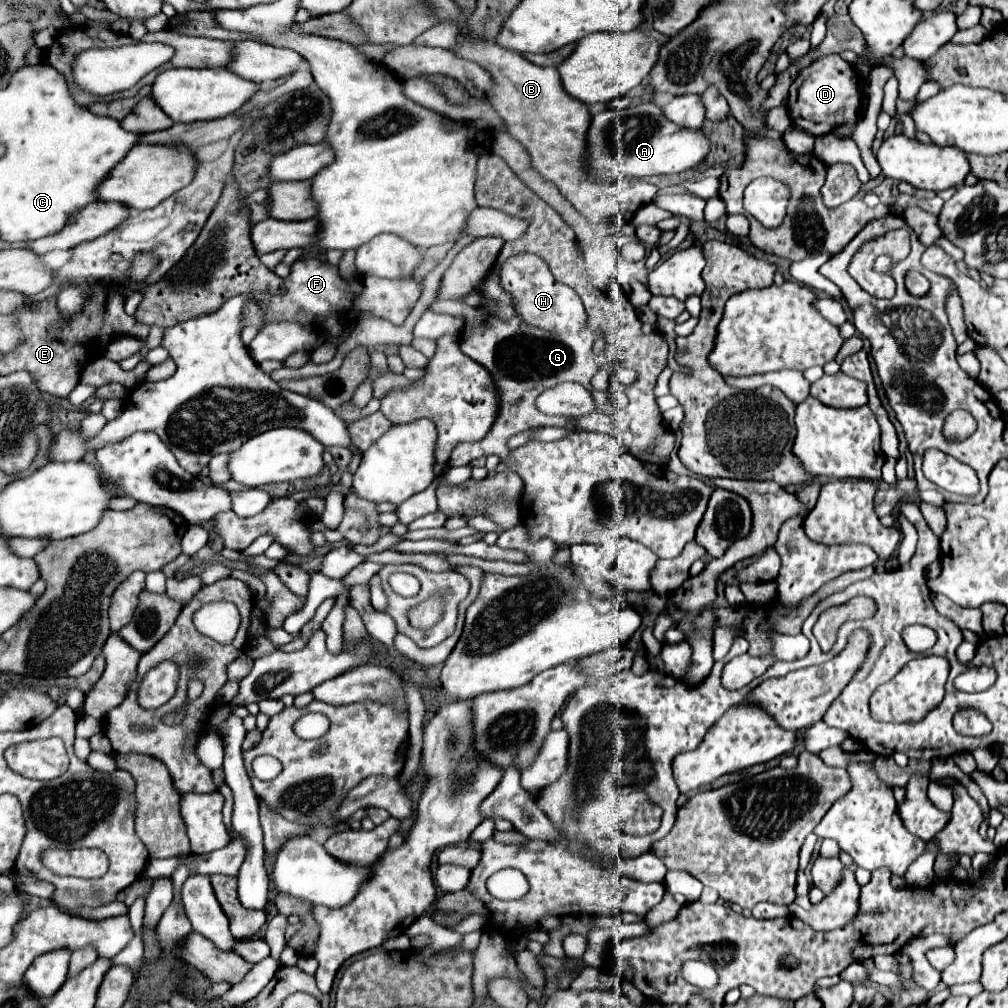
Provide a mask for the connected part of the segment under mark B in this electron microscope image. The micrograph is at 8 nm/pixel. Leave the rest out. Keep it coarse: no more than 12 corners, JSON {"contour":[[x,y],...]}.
{"contour":[[458,35],[494,79],[492,107],[592,225],[626,221],[658,187],[584,175],[590,113],[554,67]]}

